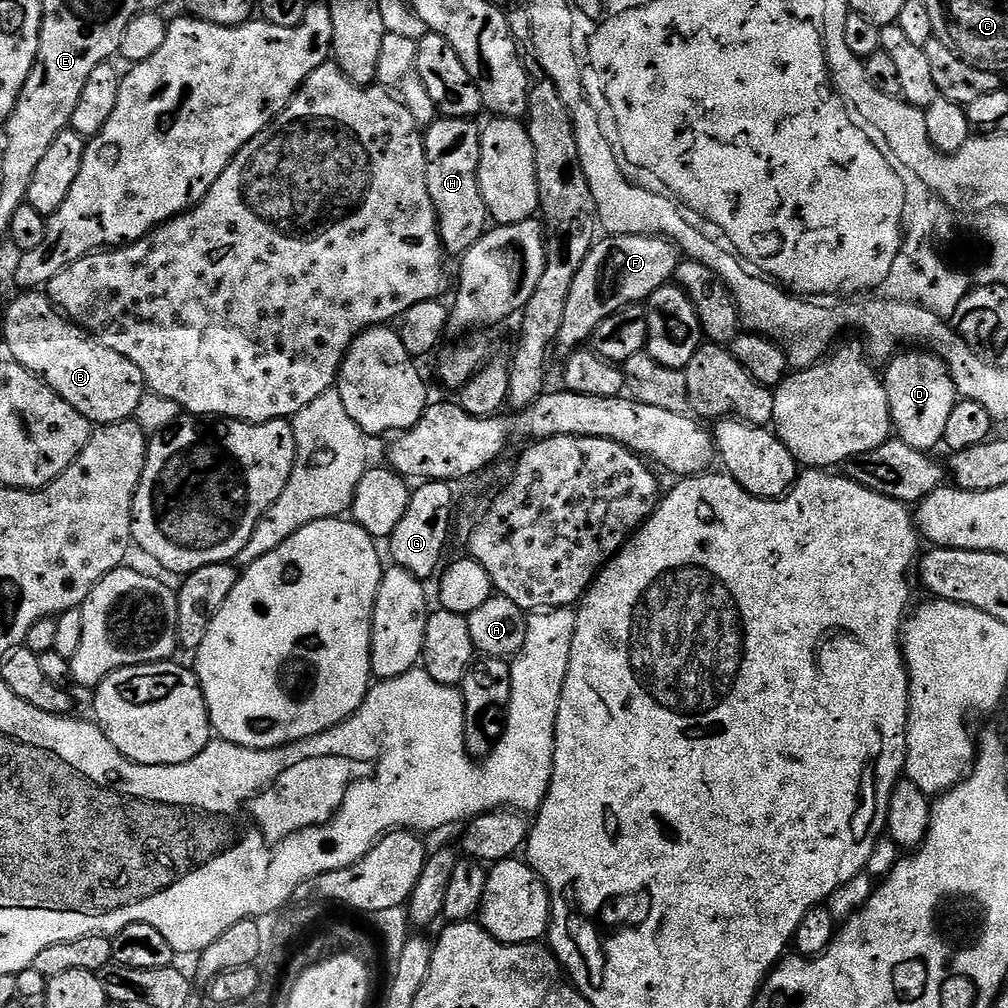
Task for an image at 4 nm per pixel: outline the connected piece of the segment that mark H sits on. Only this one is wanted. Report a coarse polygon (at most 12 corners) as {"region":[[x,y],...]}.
{"region":[[475,119],[423,131],[440,241],[468,251],[490,227]]}

